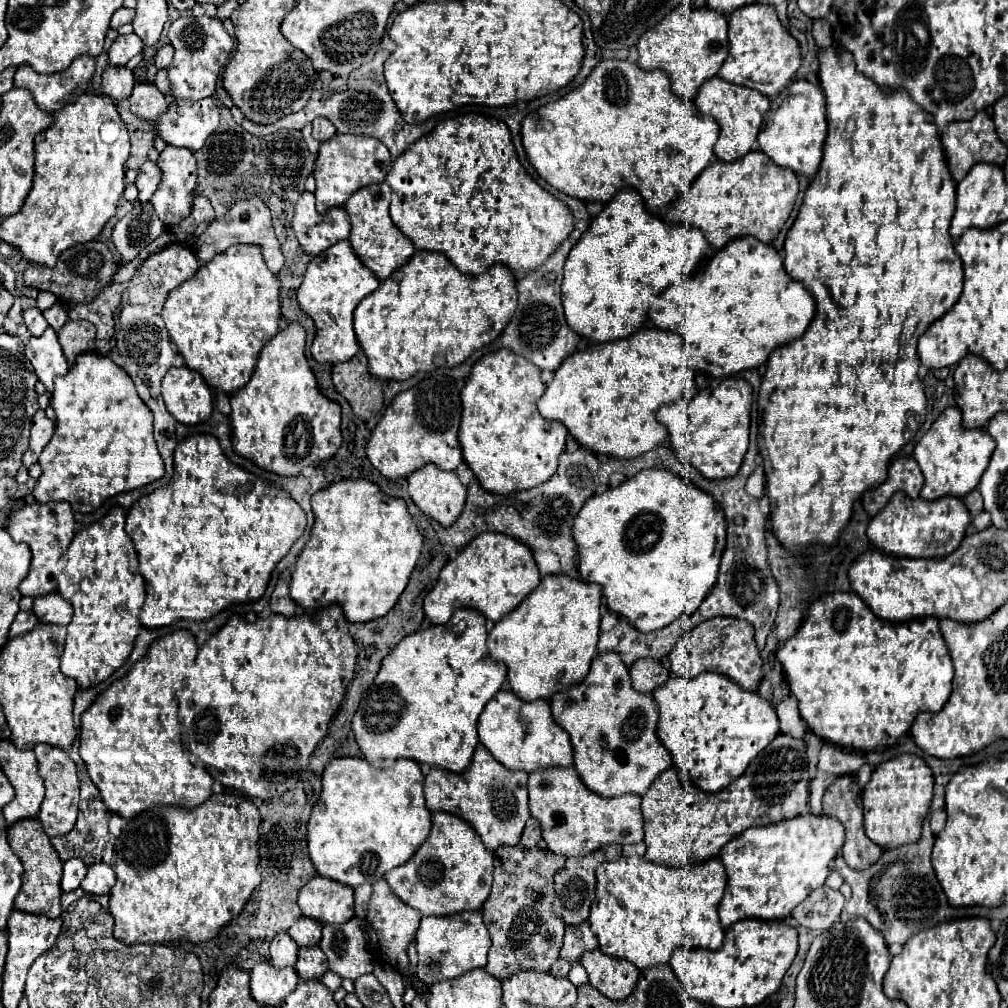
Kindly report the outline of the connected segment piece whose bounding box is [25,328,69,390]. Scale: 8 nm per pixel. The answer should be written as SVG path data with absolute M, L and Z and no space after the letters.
M47 328L41 336L33 336L25 346L25 356L47 390L53 390L55 376L63 376L69 370L67 358L63 356L57 332L53 328Z

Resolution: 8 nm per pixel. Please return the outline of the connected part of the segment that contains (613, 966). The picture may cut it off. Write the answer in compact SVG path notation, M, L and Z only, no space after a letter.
M601 950L585 952L579 958L579 964L587 970L589 984L611 1000L627 998L639 976L639 968L635 968L635 964L621 958L611 958Z

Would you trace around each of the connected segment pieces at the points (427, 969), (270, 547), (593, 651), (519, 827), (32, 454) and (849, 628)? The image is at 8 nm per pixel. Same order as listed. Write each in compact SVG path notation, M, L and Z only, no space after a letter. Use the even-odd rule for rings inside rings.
M459 912L455 916L425 916L415 938L419 966L417 976L425 984L457 978L467 970L483 968L487 964L487 952L491 948L491 936L483 924L481 912Z
M191 434L175 448L173 458L173 482L153 494L141 496L139 502L127 510L125 528L139 556L139 574L143 574L147 584L147 598L139 616L145 628L169 626L179 618L207 620L233 602L259 600L273 568L305 528L305 512L291 494L231 464L227 456L223 456L217 438Z
M547 574L523 604L491 628L487 638L489 656L509 668L511 690L521 700L549 700L555 692L587 676L589 664L597 656L599 606L601 588L597 584L567 574Z
M477 744L475 754L467 770L451 772L431 766L425 776L425 800L431 812L441 810L467 820L481 836L483 844L489 850L499 846L515 846L521 840L525 822L531 818L529 814L529 798L527 798L527 772L517 770L511 772L503 768L491 752Z
M37 410L33 416L33 422L31 422L31 444L23 456L23 464L27 468L37 462L39 454L43 452L43 448L47 446L51 436L53 436L53 422L45 416L43 410Z
M835 592L827 598L815 600L815 604L811 606L811 612L809 612L807 620L803 622L803 626L799 628L799 632L795 636L791 636L783 644L783 648L777 650L775 656L783 664L789 690L799 702L801 718L807 722L807 726L819 738L823 738L825 742L833 742L837 746L853 746L853 748L859 748L859 750L865 750L865 752L875 750L879 746L891 746L891 744L897 742L897 738L901 738L911 728L911 724L913 724L913 720L919 712L939 712L945 706L945 702L949 700L949 694L951 694L953 664L951 664L951 656L947 652L945 640L943 640L941 630L939 630L939 620L927 616L927 618L917 618L917 620L911 620L911 622L887 622L887 620L877 618L871 612L871 608L867 608L865 602L855 592Z

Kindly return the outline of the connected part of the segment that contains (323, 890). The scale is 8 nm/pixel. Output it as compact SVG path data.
M313 876L299 890L301 912L323 924L343 924L353 918L353 890L335 880Z

